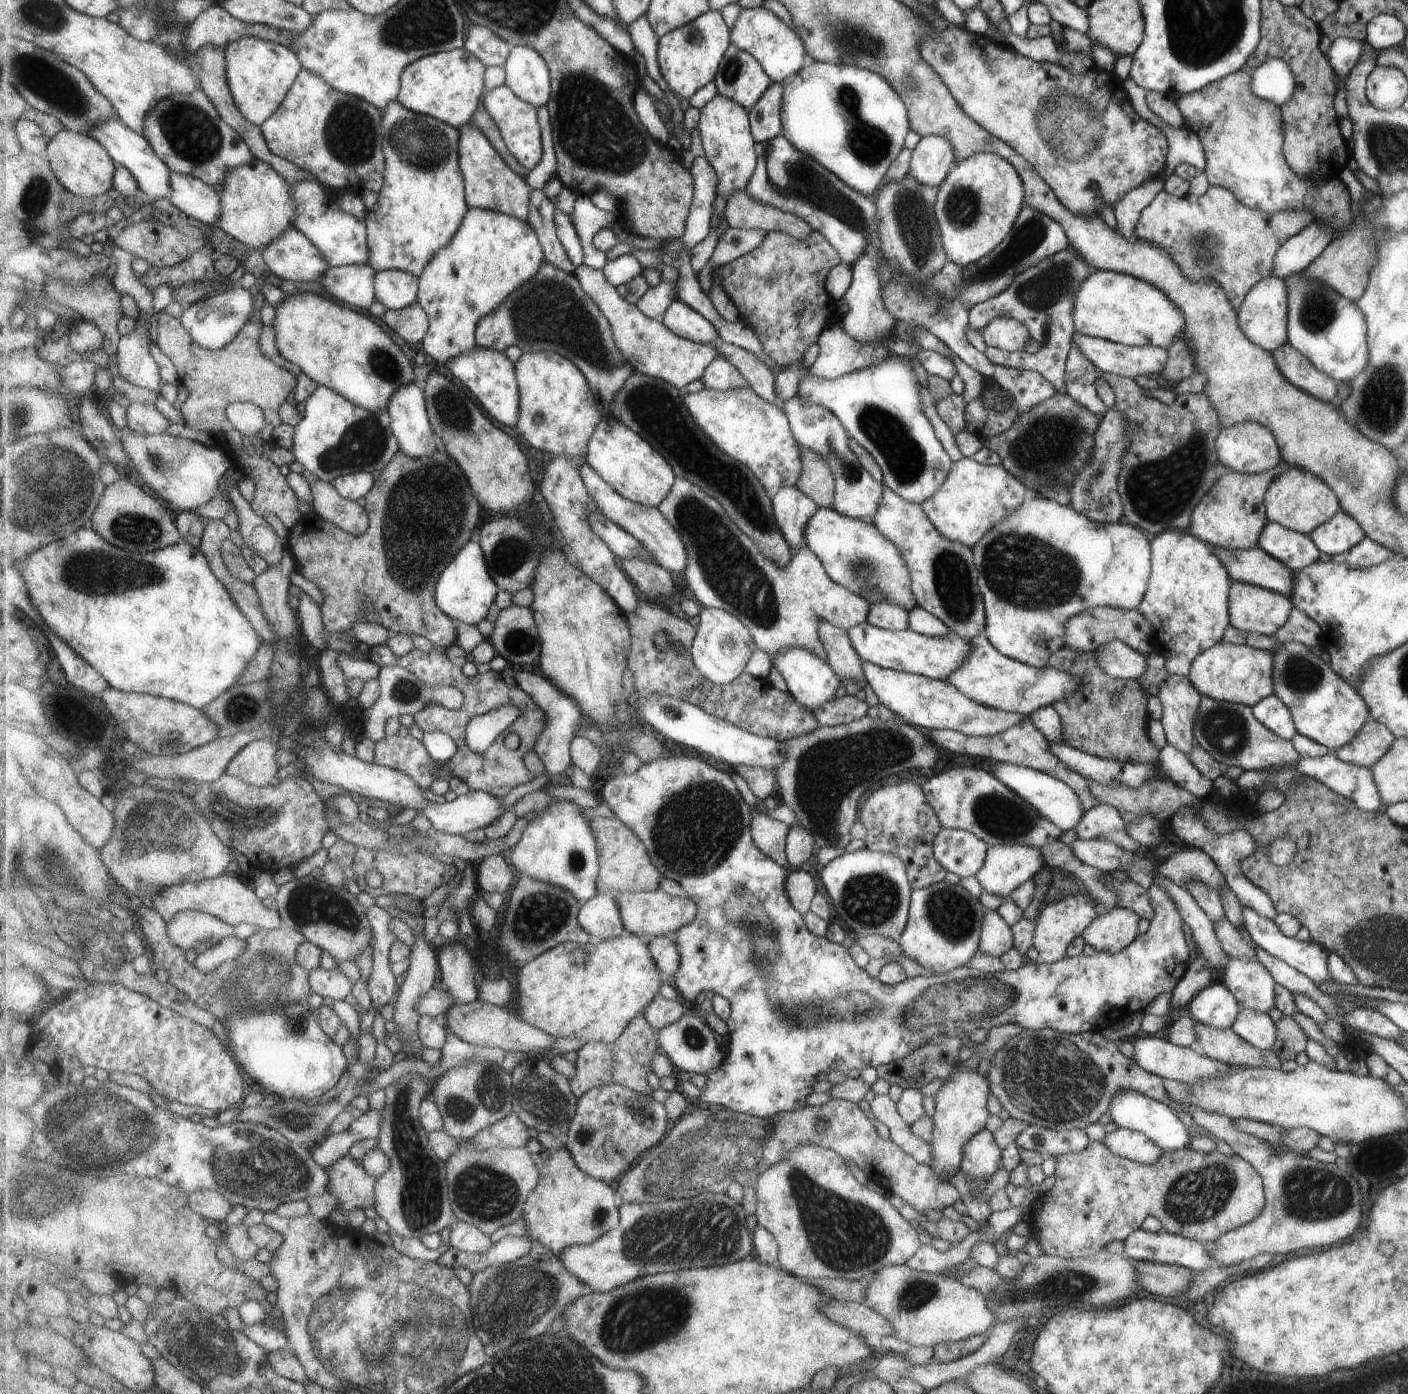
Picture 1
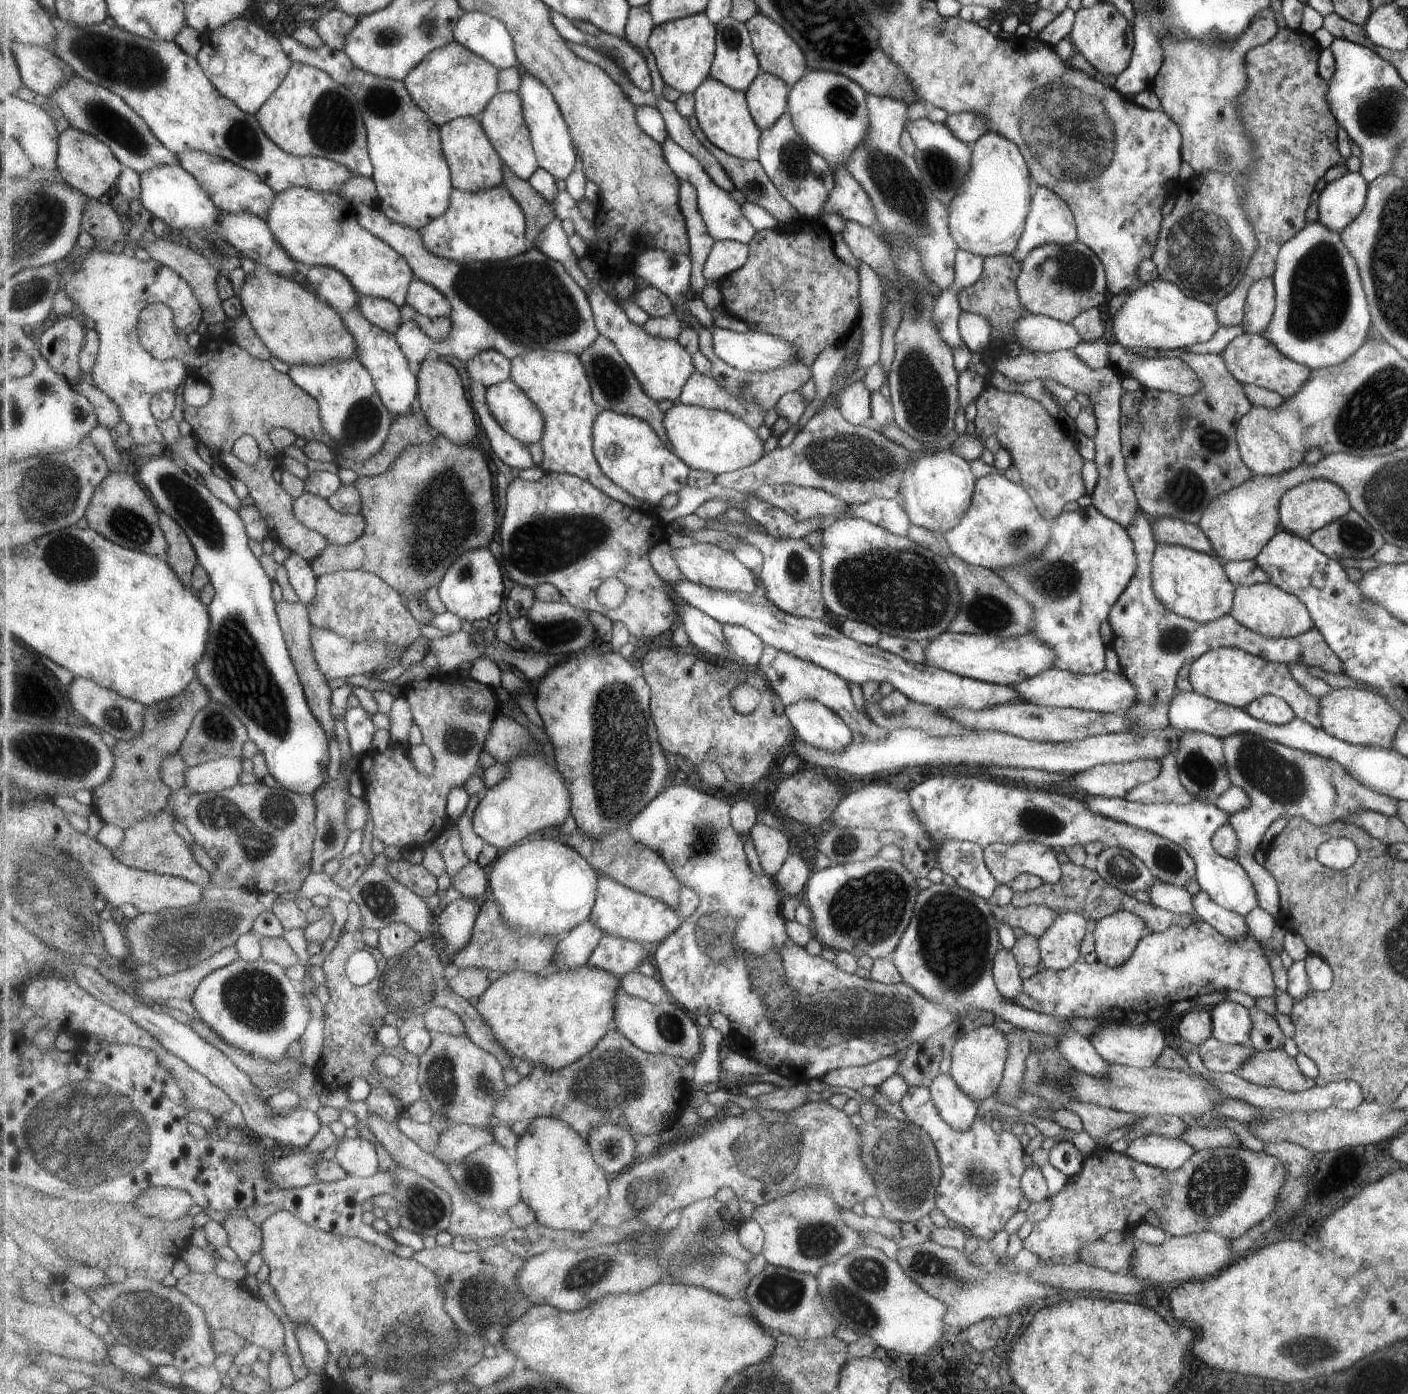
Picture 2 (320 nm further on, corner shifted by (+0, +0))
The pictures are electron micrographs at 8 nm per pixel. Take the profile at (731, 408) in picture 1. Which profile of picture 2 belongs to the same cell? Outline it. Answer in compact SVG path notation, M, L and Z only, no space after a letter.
M675 402L665 413L664 425L672 449L692 469L723 475L752 465L764 455L765 441L759 438L757 430L721 409Z

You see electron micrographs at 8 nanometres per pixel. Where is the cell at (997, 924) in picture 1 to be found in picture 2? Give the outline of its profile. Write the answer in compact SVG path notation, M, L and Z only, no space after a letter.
M1000 948L992 960L992 977L1000 995L1012 1001L1022 989L1022 978L1018 973L1019 966L1010 951Z

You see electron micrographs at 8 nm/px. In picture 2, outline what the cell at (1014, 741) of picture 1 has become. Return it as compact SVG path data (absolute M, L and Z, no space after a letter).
M1135 759L1128 763L1097 765L1069 776L1072 784L1088 795L1123 799L1131 788L1155 778L1159 771L1159 761Z

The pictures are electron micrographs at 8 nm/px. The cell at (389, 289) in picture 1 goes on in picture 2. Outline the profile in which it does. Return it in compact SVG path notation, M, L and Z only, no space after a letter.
M415 278L410 284L408 303L411 303L422 315L434 319L449 317L452 314L452 302L435 285Z

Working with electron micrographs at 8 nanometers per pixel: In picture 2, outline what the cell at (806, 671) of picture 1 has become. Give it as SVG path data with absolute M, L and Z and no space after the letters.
M800 700L785 708L785 714L792 720L797 738L815 748L839 752L856 738L844 720L820 702Z

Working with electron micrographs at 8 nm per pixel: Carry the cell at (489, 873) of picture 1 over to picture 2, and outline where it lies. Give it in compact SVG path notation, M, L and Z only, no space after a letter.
M478 861L466 864L452 878L455 890L473 899L484 899L489 895L490 874L487 874Z

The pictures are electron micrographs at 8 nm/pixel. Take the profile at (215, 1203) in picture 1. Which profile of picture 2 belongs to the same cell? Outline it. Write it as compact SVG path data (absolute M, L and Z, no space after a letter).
M151 1187L131 1204L145 1216L162 1221L176 1221L187 1216L195 1200L189 1191L183 1189Z

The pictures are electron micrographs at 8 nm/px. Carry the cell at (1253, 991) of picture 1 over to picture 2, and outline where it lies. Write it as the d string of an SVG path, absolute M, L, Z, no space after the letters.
M1199 890L1190 899L1195 919L1205 921L1217 932L1233 940L1248 934L1248 925L1245 924L1244 917L1229 909L1224 909L1206 892Z

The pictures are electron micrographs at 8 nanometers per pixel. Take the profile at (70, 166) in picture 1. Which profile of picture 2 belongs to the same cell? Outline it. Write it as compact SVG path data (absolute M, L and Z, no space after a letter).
M71 126L60 133L57 173L61 179L91 199L101 198L109 188L113 188L124 167L113 149L94 134Z

